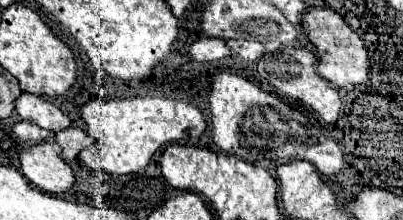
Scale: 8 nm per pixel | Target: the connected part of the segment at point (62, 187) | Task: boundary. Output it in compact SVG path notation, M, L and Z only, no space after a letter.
M41 142L21 152L21 172L31 184L49 194L61 194L73 188L75 174L71 166L59 156L57 142Z

